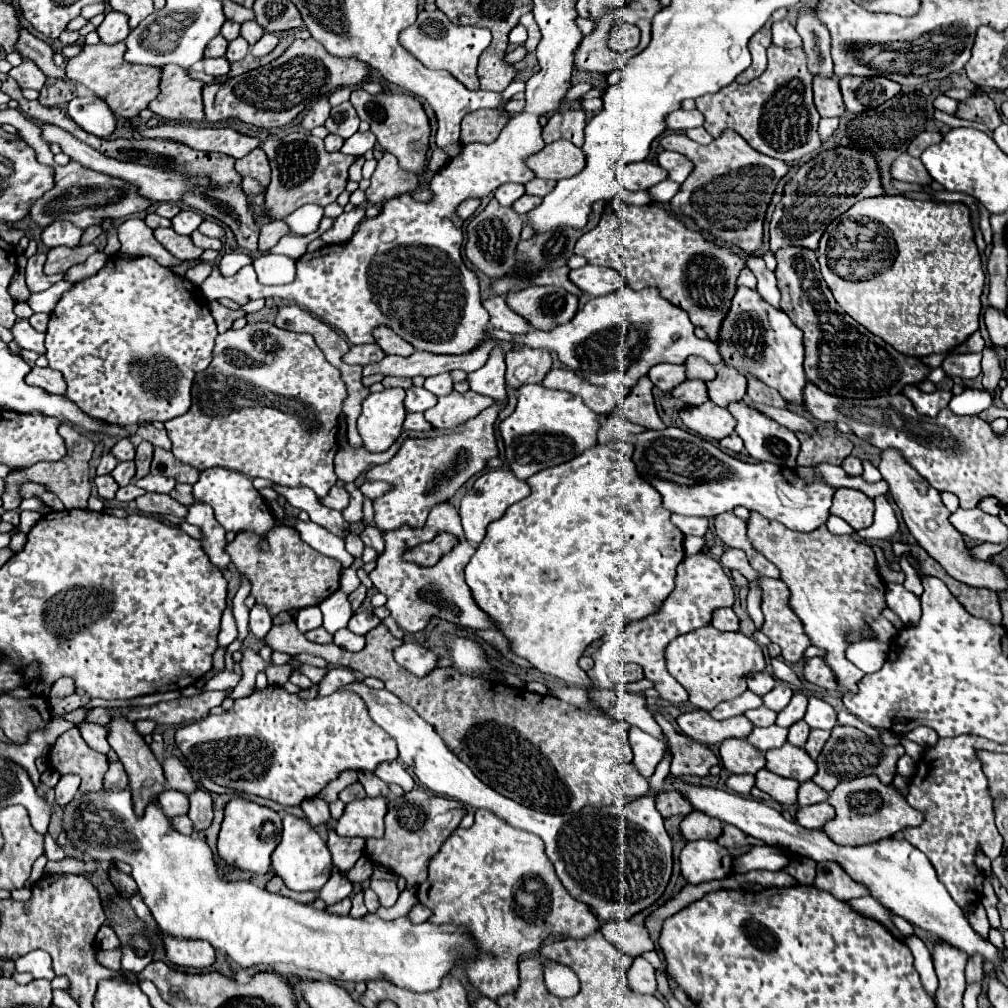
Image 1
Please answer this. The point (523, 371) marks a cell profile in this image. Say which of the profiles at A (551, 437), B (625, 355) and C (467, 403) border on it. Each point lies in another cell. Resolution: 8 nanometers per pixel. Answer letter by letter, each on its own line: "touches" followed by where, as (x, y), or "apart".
A: touches (529, 383)
B: touches (535, 348)
C: apart

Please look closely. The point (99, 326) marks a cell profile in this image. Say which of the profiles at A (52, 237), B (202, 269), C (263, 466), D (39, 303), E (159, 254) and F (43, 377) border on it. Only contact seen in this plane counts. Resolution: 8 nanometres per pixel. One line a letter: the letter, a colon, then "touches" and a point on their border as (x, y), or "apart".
A: apart
B: touches (192, 283)
C: touches (192, 382)
D: touches (61, 297)
E: touches (153, 259)
F: touches (61, 376)

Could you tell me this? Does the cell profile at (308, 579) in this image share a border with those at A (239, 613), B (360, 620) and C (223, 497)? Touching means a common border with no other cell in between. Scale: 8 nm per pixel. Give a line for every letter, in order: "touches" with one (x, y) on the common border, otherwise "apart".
A: touches (247, 580)
B: apart
C: touches (256, 539)

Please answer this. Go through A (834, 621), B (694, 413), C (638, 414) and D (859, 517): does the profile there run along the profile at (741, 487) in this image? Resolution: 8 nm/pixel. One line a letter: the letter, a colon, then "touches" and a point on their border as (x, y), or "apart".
A: touches (784, 524)
B: touches (698, 434)
C: touches (655, 429)
D: touches (831, 502)

